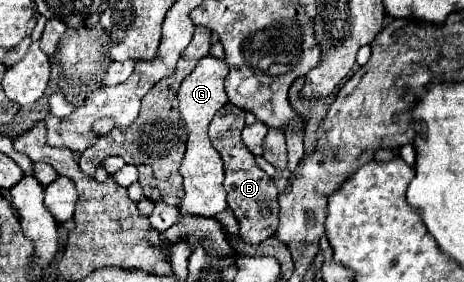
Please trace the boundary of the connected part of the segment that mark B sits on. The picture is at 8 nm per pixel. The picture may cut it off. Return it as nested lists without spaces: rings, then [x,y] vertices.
[[[227,103],[223,105],[211,125],[209,125],[209,137],[213,147],[219,151],[221,159],[225,161],[225,191],[227,191],[227,205],[233,211],[235,219],[239,221],[239,237],[247,243],[259,243],[277,231],[279,221],[279,205],[277,205],[277,187],[275,181],[255,163],[255,155],[243,145],[241,131],[245,127],[243,109]]]

